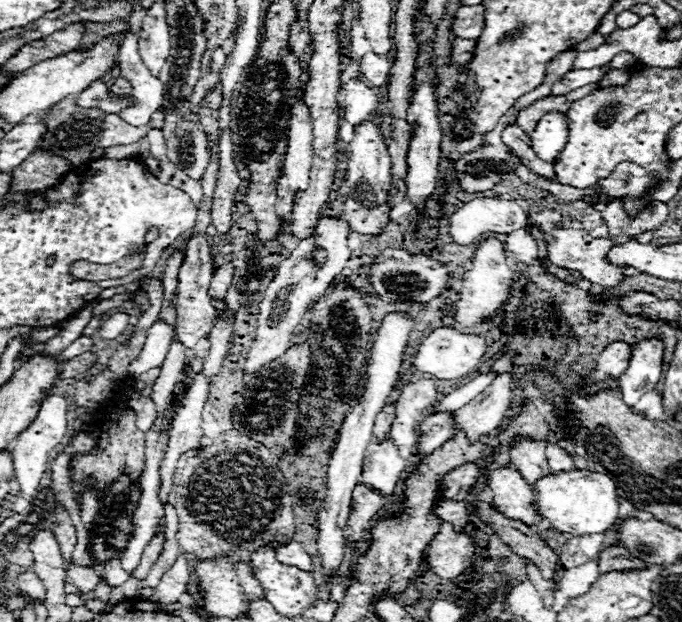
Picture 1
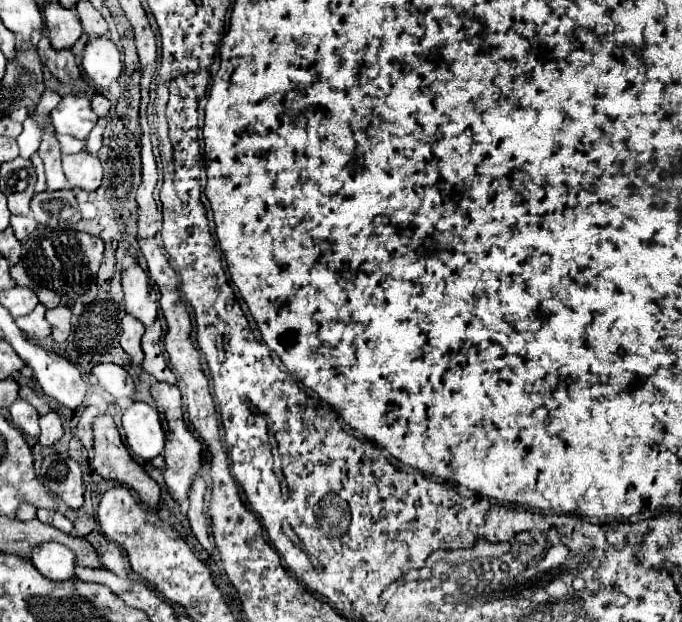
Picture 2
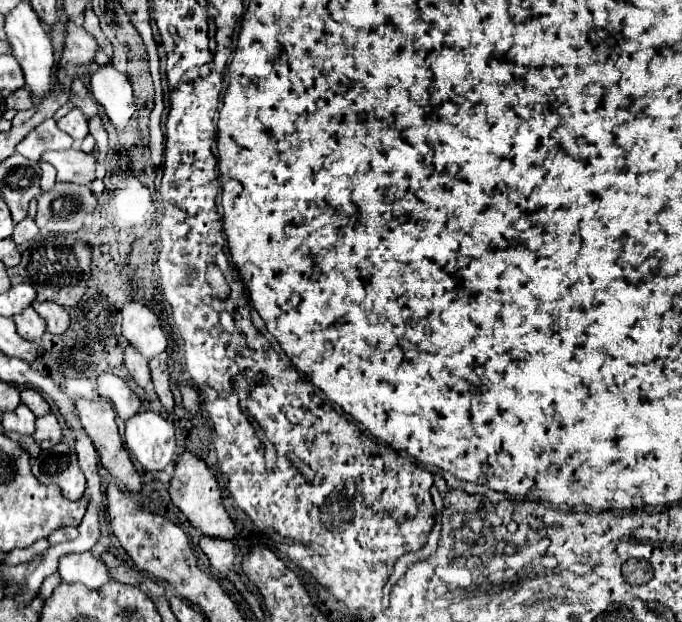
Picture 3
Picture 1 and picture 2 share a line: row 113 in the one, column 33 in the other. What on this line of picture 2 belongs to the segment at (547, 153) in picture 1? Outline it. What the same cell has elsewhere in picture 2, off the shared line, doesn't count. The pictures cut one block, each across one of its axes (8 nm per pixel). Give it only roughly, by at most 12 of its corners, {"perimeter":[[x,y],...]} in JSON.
{"perimeter":[[56,542],[36,546],[36,570],[50,580],[76,578],[76,554]]}

